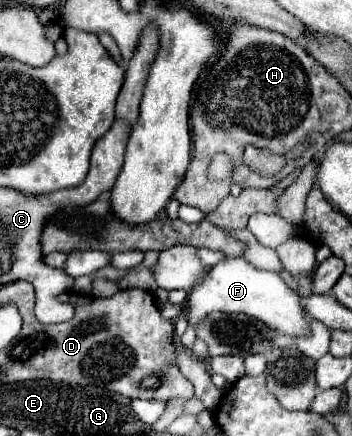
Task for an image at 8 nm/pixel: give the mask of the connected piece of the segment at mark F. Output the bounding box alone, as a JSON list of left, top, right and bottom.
[180,258,310,348]

